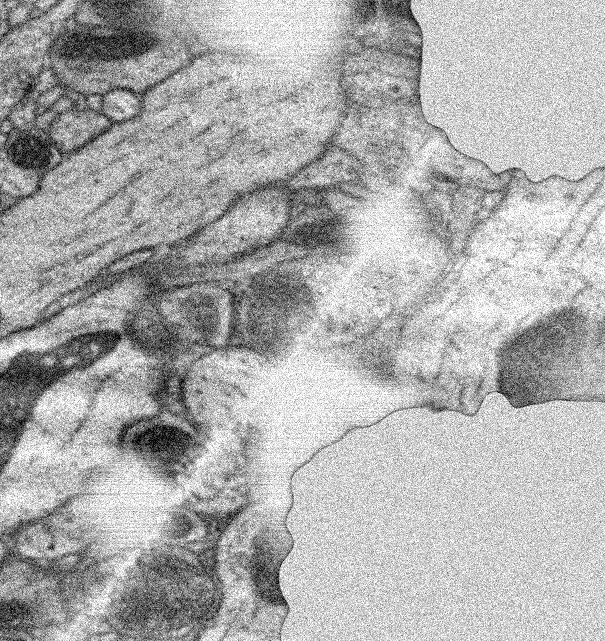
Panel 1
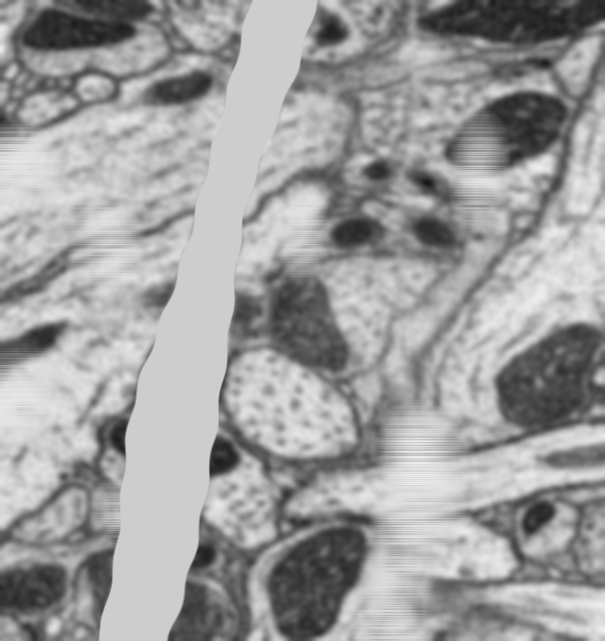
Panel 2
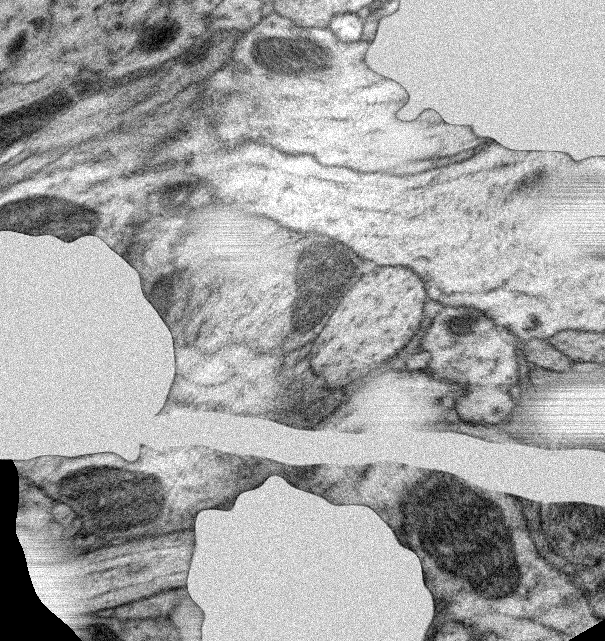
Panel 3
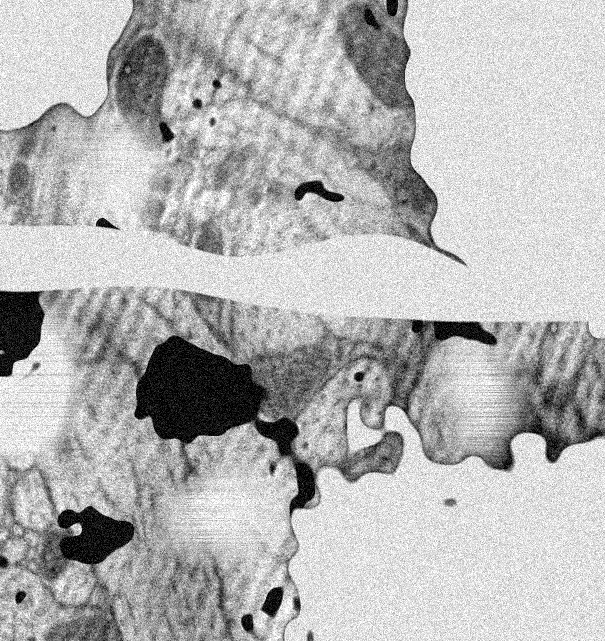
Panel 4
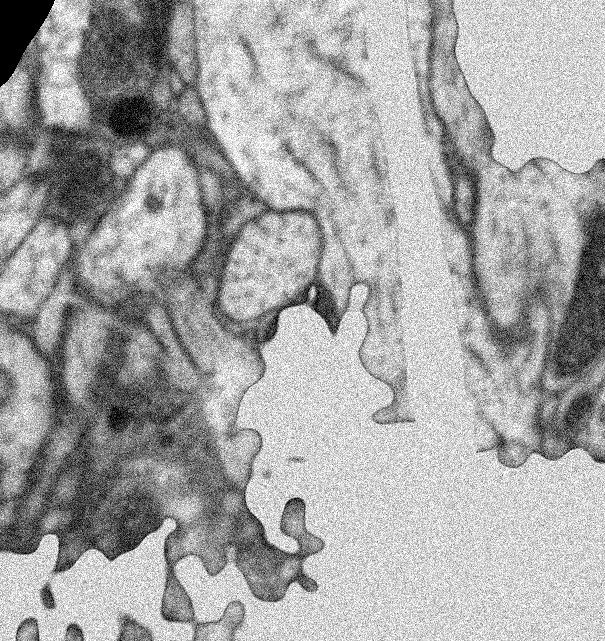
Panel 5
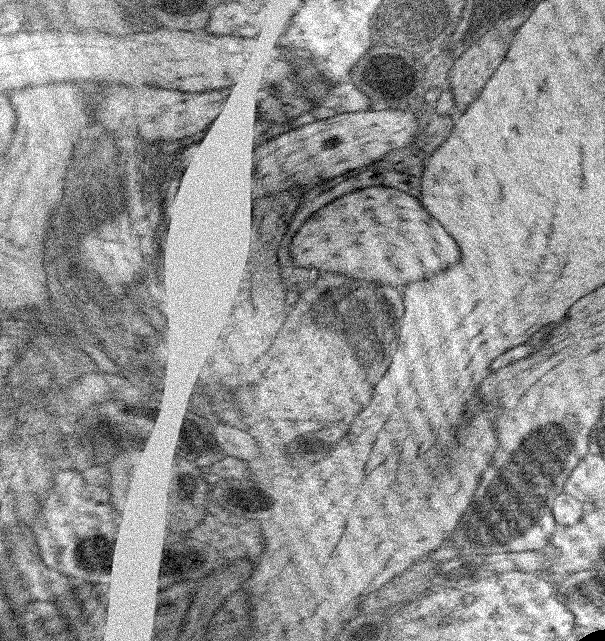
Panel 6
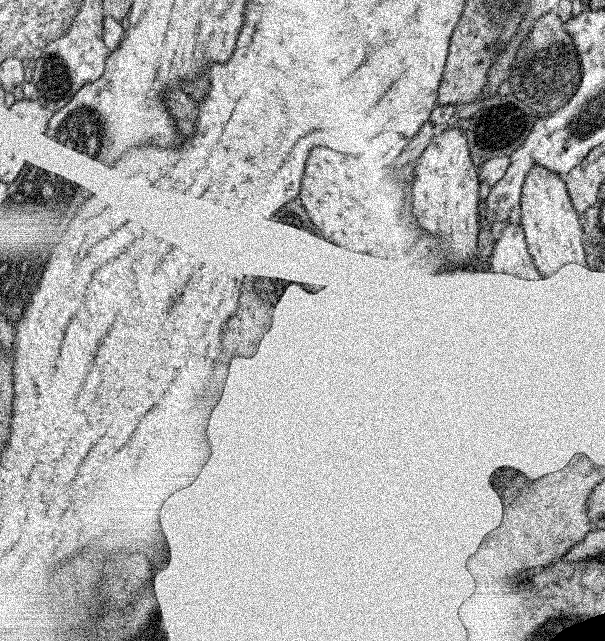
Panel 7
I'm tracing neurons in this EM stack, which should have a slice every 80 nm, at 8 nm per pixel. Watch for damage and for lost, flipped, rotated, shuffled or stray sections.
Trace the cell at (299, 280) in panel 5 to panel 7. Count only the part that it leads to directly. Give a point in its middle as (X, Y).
(348, 203)

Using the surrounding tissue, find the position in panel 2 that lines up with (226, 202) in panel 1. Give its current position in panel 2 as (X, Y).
(261, 207)

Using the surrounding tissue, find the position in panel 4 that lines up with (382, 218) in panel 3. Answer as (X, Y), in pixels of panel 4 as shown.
(238, 447)

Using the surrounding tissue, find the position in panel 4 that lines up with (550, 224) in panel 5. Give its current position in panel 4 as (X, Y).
(122, 474)

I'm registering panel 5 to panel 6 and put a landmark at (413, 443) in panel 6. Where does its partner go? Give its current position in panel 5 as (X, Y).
(394, 331)

